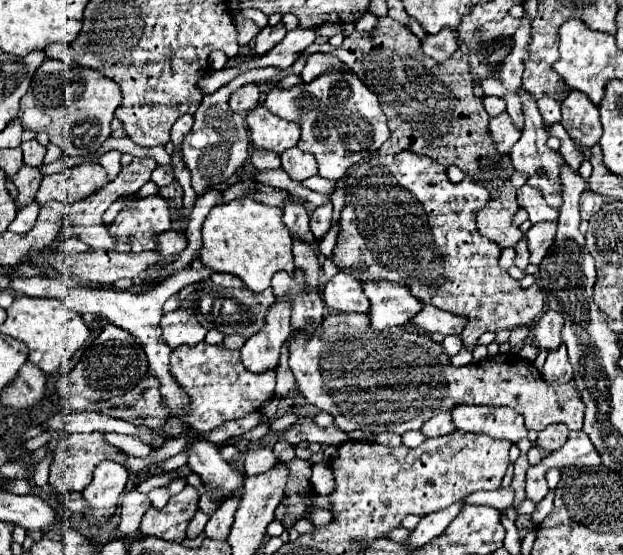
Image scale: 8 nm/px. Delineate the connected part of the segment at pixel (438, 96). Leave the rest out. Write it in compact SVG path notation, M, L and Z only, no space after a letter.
M381 17L371 33L353 33L343 39L341 47L313 43L299 58L316 52L335 55L343 59L343 63L377 97L381 97L379 103L387 117L391 137L381 145L377 151L379 155L413 151L417 155L431 157L445 167L457 165L465 175L471 175L475 183L483 183L487 189L495 187L497 191L491 191L493 205L479 209L477 227L481 235L487 235L487 239L499 243L501 249L515 247L523 237L521 229L511 223L519 207L515 189L511 185L509 193L507 181L515 169L511 165L511 157L499 155L499 151L495 151L495 143L491 143L491 133L487 131L491 117L483 107L483 99L473 93L477 83L473 81L469 59L463 55L459 61L449 59L445 63L437 63L419 51L419 43L421 41L405 25L391 17Z

